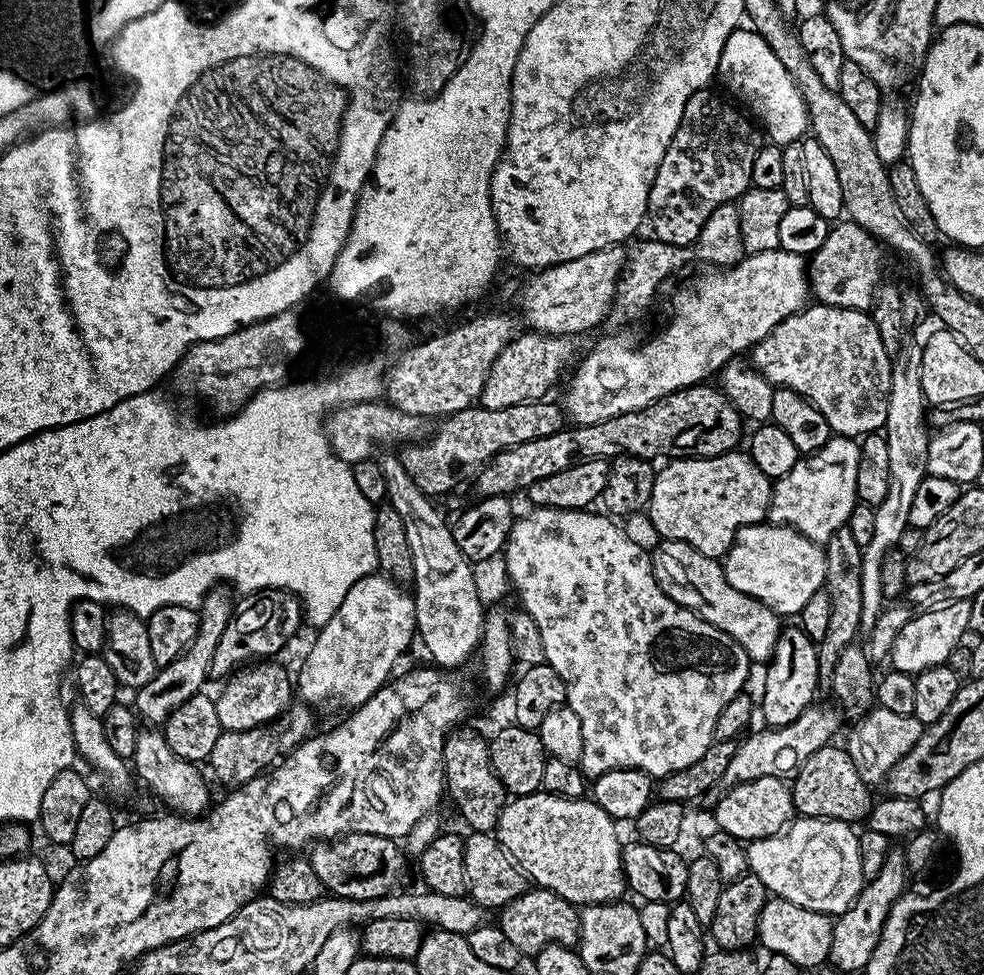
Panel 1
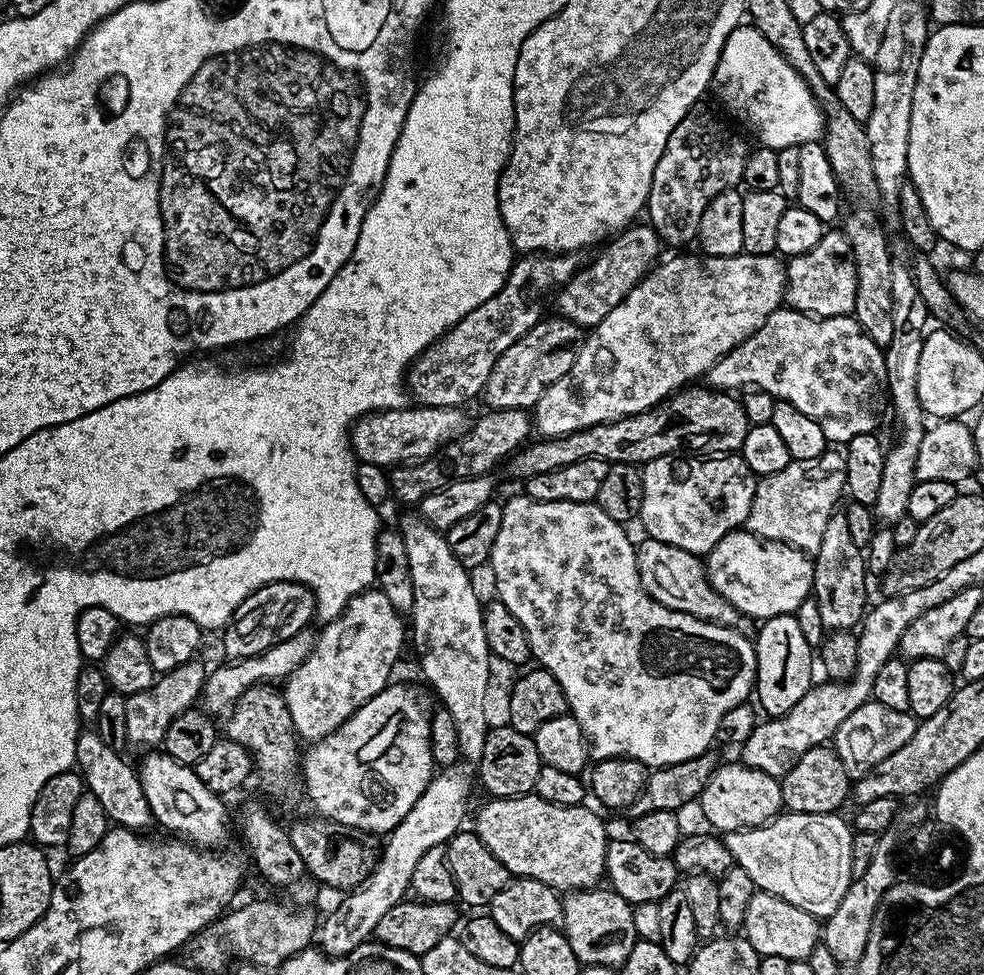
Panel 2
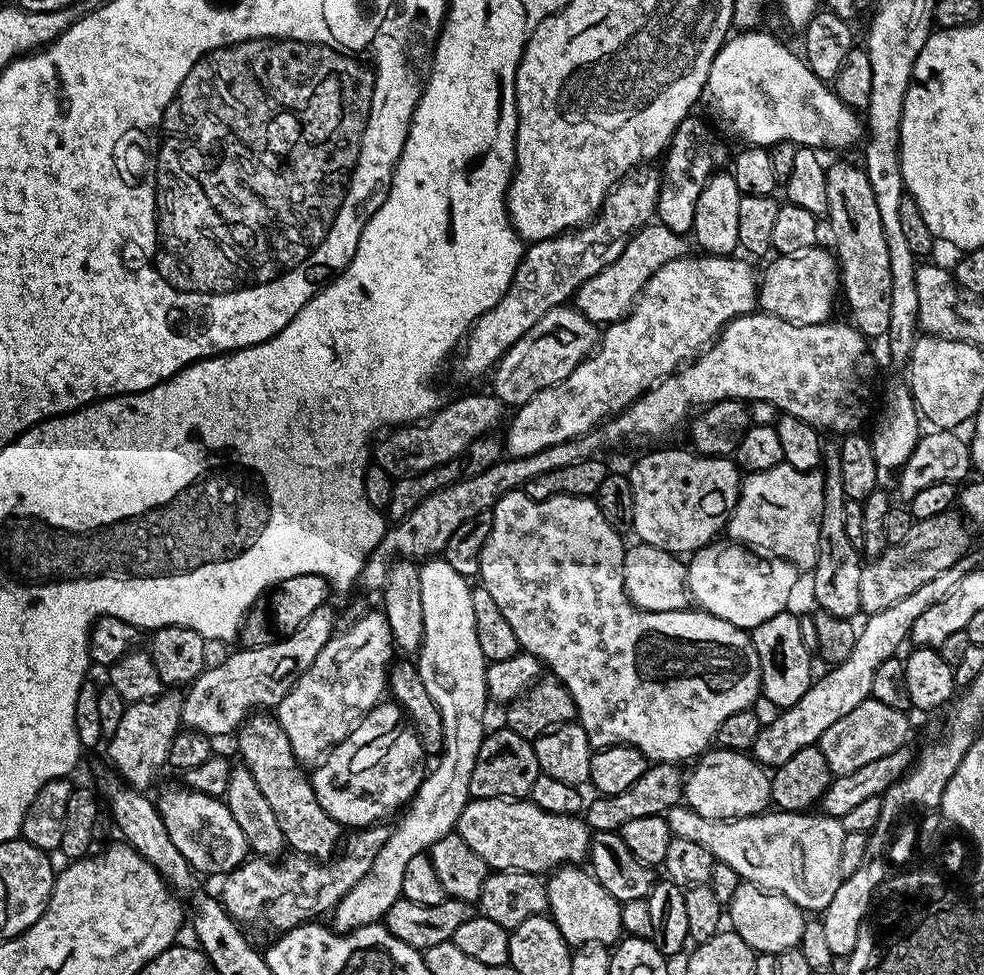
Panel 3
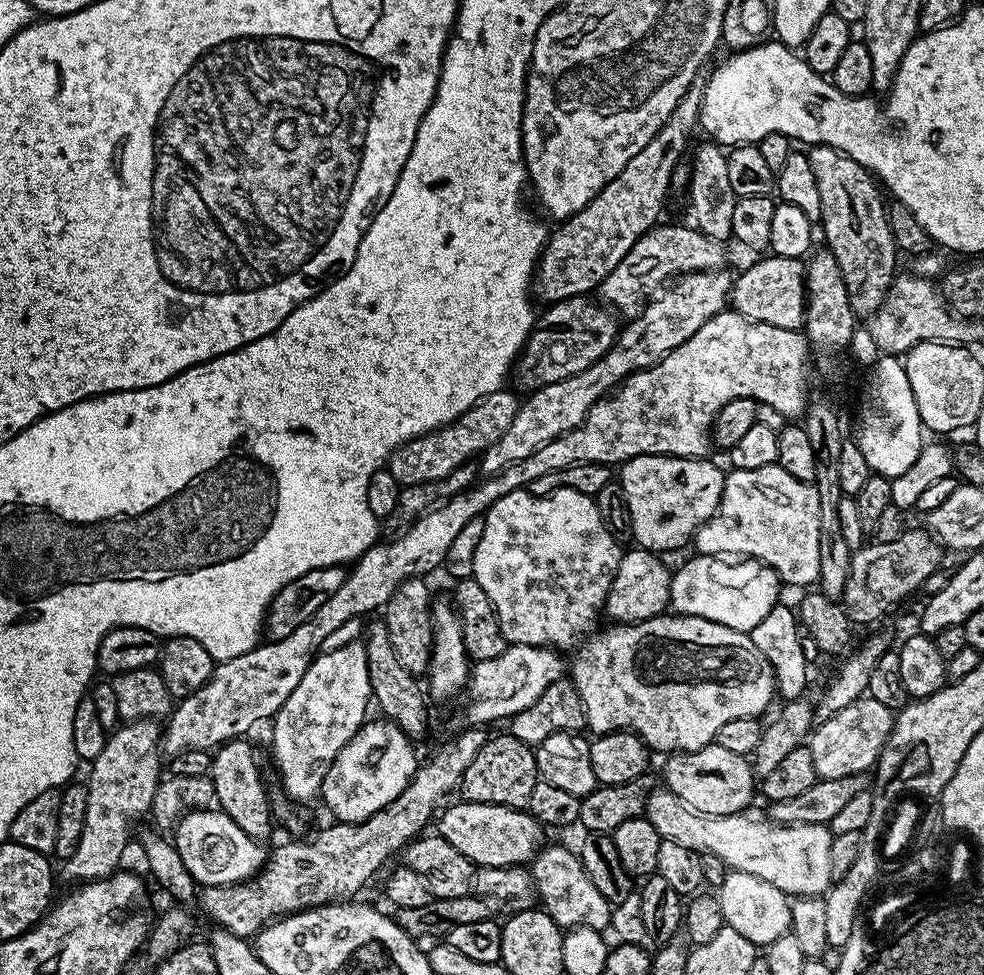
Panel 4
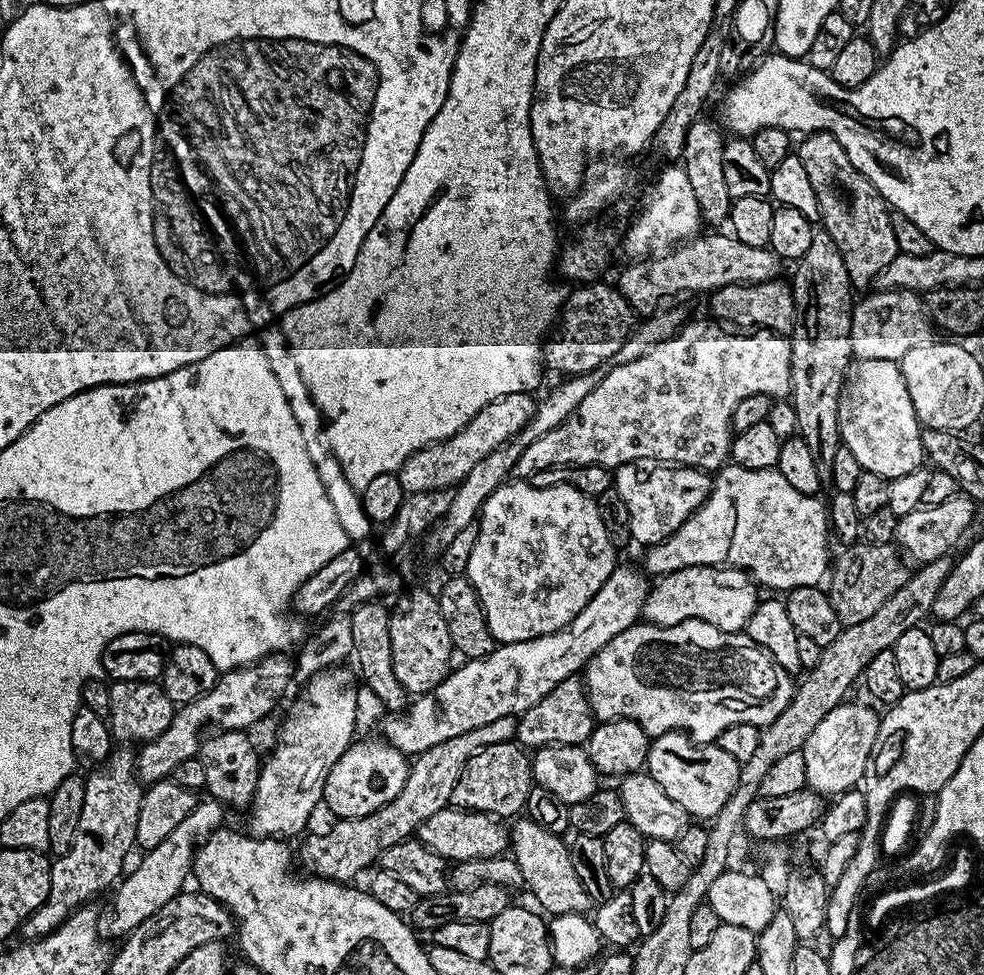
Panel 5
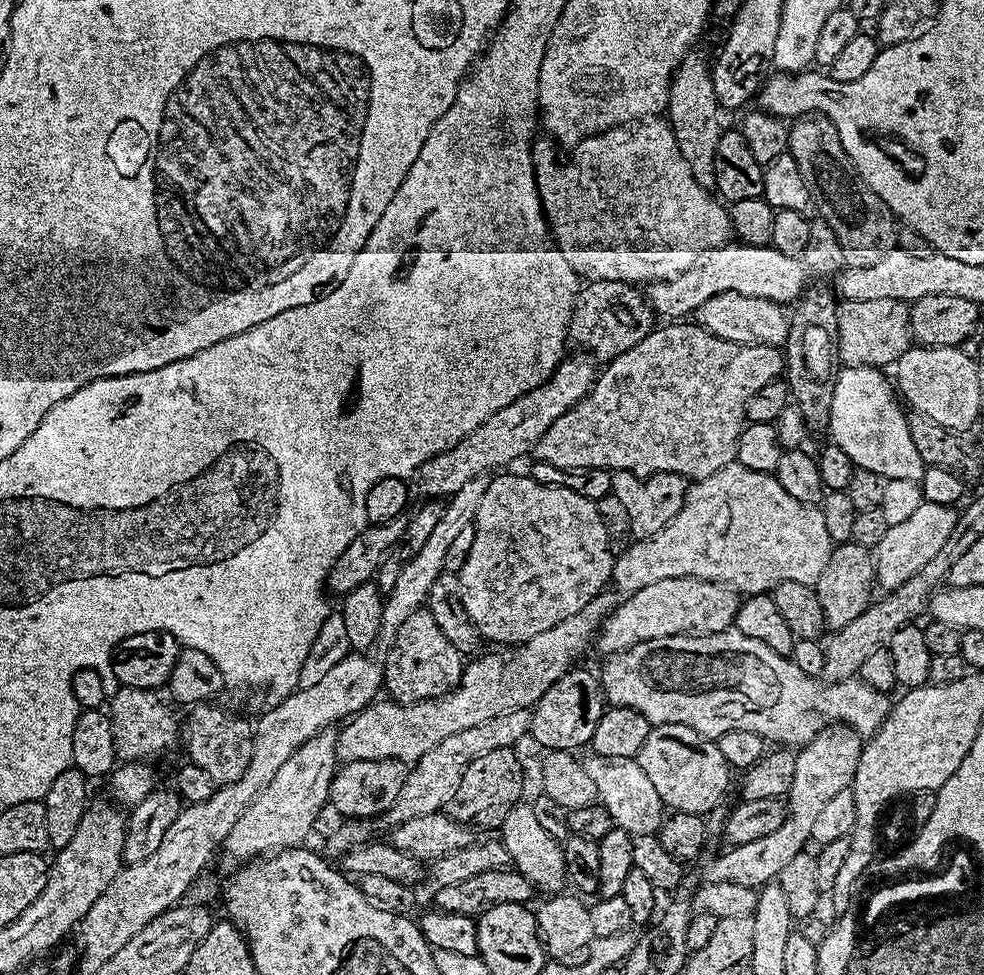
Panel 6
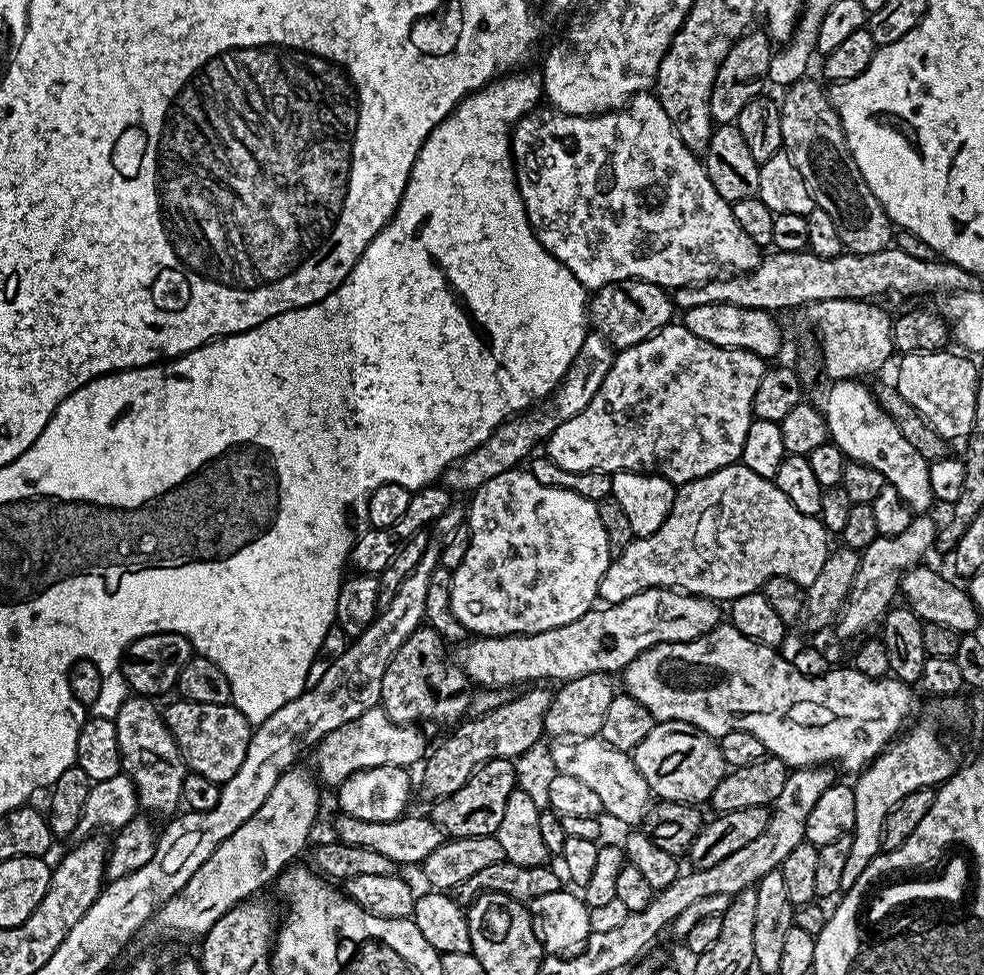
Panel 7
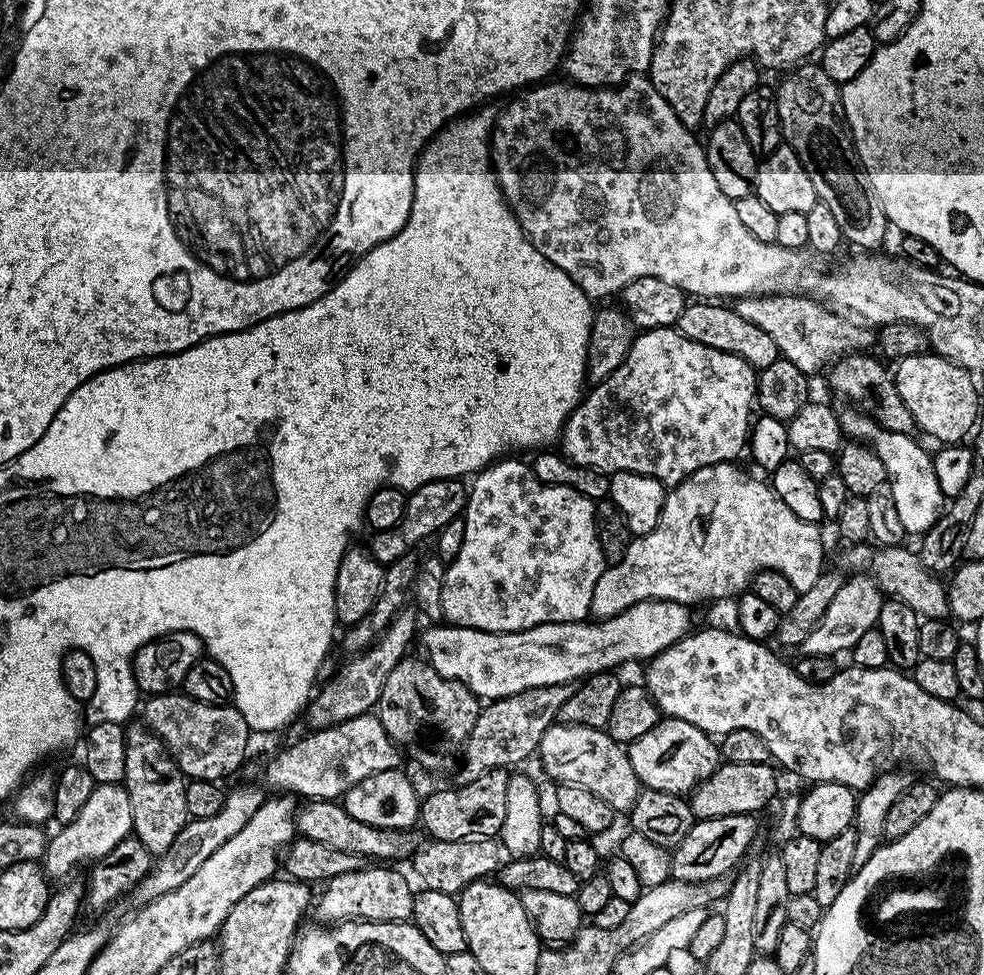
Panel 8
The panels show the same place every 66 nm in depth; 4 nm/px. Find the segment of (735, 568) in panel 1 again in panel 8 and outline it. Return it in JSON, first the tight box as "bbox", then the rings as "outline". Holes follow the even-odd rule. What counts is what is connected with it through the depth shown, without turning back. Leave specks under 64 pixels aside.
{"bbox":[424,600,693,702],"outline":[[[643,600],[634,606],[630,606],[626,610],[622,610],[622,614],[611,616],[605,620],[596,620],[592,624],[584,624],[583,619],[573,618],[571,620],[557,620],[554,624],[539,624],[533,628],[524,628],[520,632],[483,632],[477,628],[457,628],[455,626],[443,626],[444,628],[436,628],[440,626],[428,626],[424,632],[424,652],[429,664],[434,666],[434,670],[439,676],[446,676],[450,680],[462,682],[465,688],[470,689],[475,696],[481,701],[491,702],[493,700],[501,700],[507,696],[518,694],[527,688],[537,688],[538,686],[558,686],[559,684],[572,684],[573,682],[583,681],[585,678],[593,676],[595,672],[607,672],[609,670],[619,669],[619,664],[628,664],[631,660],[641,660],[647,662],[652,657],[657,656],[659,652],[664,652],[672,644],[676,644],[683,636],[689,635],[690,629],[693,627],[692,616],[689,605],[679,604],[673,600]]]}

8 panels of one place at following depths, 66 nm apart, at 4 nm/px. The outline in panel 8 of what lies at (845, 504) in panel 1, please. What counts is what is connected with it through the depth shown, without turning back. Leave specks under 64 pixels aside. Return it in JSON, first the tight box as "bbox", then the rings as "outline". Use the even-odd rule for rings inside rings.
{"bbox":[590,462,826,620],"outline":[[[729,462],[727,464],[715,464],[712,468],[698,470],[693,476],[689,476],[687,480],[682,481],[681,484],[675,485],[665,495],[662,514],[658,518],[654,530],[650,530],[650,534],[645,536],[633,538],[624,557],[616,564],[608,564],[604,569],[604,573],[598,578],[598,582],[594,586],[590,609],[591,615],[596,620],[605,620],[611,616],[622,614],[622,610],[626,610],[643,600],[673,600],[679,604],[695,606],[699,600],[724,600],[727,596],[736,598],[751,585],[752,579],[762,570],[778,570],[782,574],[786,574],[786,578],[790,578],[790,582],[796,587],[797,593],[810,590],[810,586],[814,586],[814,582],[818,582],[820,573],[825,571],[826,568],[826,564],[824,564],[824,540],[820,537],[819,532],[821,529],[815,524],[798,518],[798,514],[793,514],[787,508],[786,502],[782,502],[782,498],[778,498],[778,494],[772,489],[771,483],[764,481],[763,484],[762,481],[755,480],[754,477],[747,476],[744,472],[739,472],[735,468],[736,466],[735,463]]]}

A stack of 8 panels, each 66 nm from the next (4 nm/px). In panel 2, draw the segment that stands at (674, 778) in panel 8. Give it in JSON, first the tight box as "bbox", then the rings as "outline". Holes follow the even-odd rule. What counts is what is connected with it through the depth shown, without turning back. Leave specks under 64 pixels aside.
{"bbox":[698,762,784,834],"outline":[[[739,762],[721,763],[713,773],[698,799],[700,812],[720,834],[741,832],[744,828],[757,828],[781,815],[784,799],[779,779],[762,770],[754,770]]]}

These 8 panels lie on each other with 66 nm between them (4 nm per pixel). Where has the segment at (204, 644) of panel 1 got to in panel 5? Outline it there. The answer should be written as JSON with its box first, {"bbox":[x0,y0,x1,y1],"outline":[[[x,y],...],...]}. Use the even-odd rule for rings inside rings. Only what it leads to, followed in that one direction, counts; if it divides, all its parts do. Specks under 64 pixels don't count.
{"bbox":[22,746,145,941],"outline":[[[120,746],[98,768],[87,773],[86,802],[70,850],[51,861],[50,894],[22,925],[25,941],[49,936],[71,912],[85,907],[99,892],[107,893],[121,879],[128,851],[136,844],[138,810],[142,810],[145,785],[136,775],[136,756],[128,746]],[[124,868],[124,869],[123,869]],[[121,871],[121,872],[120,872]],[[109,887],[109,888],[108,888]],[[108,888],[108,889],[107,889]]]}

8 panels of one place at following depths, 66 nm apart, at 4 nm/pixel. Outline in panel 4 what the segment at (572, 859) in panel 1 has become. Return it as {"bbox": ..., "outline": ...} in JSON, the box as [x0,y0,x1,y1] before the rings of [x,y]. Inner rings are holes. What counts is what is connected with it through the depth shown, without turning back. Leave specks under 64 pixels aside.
{"bbox":[435,800,545,868],"outline":[[[464,800],[445,807],[435,821],[435,831],[465,856],[482,868],[514,868],[527,865],[542,847],[545,829],[527,810],[507,808],[501,804],[479,804]]]}

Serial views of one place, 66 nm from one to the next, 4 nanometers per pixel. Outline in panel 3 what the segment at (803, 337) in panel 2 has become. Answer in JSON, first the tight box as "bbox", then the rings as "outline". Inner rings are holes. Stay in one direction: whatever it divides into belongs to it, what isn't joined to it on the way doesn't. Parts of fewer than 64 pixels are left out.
{"bbox":[603,311,876,444],"outline":[[[753,311],[731,320],[714,343],[683,367],[665,376],[655,388],[640,396],[629,408],[611,417],[603,425],[604,440],[620,444],[623,440],[660,440],[668,436],[690,416],[688,404],[707,406],[720,400],[768,400],[783,415],[793,416],[816,429],[839,434],[852,434],[864,424],[872,412],[872,383],[876,380],[876,364],[868,353],[869,341],[851,323],[795,324],[768,312]]]}

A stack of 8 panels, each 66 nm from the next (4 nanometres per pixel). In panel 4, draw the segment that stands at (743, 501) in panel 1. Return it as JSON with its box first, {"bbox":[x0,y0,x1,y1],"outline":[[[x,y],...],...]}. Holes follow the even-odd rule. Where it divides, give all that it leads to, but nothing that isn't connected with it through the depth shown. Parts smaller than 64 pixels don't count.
{"bbox":[618,456,726,554],"outline":[[[635,456],[619,465],[618,472],[632,523],[631,539],[657,554],[672,552],[687,540],[689,543],[716,513],[726,475],[712,458],[695,456]]]}

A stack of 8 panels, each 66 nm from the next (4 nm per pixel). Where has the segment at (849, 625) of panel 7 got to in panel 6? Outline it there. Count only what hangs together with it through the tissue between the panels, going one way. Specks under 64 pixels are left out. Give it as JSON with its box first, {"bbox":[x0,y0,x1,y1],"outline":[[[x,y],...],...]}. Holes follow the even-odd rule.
{"bbox":[874,502,958,593],"outline":[[[921,502],[918,510],[910,514],[910,518],[905,518],[903,522],[890,524],[886,530],[886,535],[882,537],[882,542],[878,542],[874,549],[874,563],[876,565],[875,583],[884,587],[883,591],[889,593],[894,591],[902,582],[914,578],[942,550],[942,545],[946,538],[950,538],[950,530],[954,530],[956,517],[958,515],[955,507],[946,504],[930,504]]]}

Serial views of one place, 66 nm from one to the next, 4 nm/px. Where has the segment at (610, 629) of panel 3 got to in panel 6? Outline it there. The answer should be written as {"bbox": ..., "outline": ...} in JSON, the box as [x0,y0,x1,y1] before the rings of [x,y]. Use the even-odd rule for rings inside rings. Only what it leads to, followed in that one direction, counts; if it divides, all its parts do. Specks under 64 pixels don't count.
{"bbox":[458,474,893,746],"outline":[[[496,474],[489,479],[486,494],[478,502],[474,546],[470,546],[470,554],[458,575],[466,614],[481,637],[504,644],[496,646],[516,646],[578,614],[582,606],[605,591],[612,579],[614,552],[608,543],[606,526],[598,518],[596,501],[582,498],[574,490],[540,484],[528,474],[504,475],[508,474]],[[735,630],[654,638],[638,642],[603,662],[604,695],[611,707],[638,710],[653,726],[685,724],[709,738],[730,730],[754,730],[768,742],[778,740],[784,746],[803,746],[825,728],[838,724],[846,724],[868,738],[879,730],[893,705],[889,693],[874,690],[859,678],[821,683],[815,676],[802,674],[791,658],[780,656],[770,646]]]}

